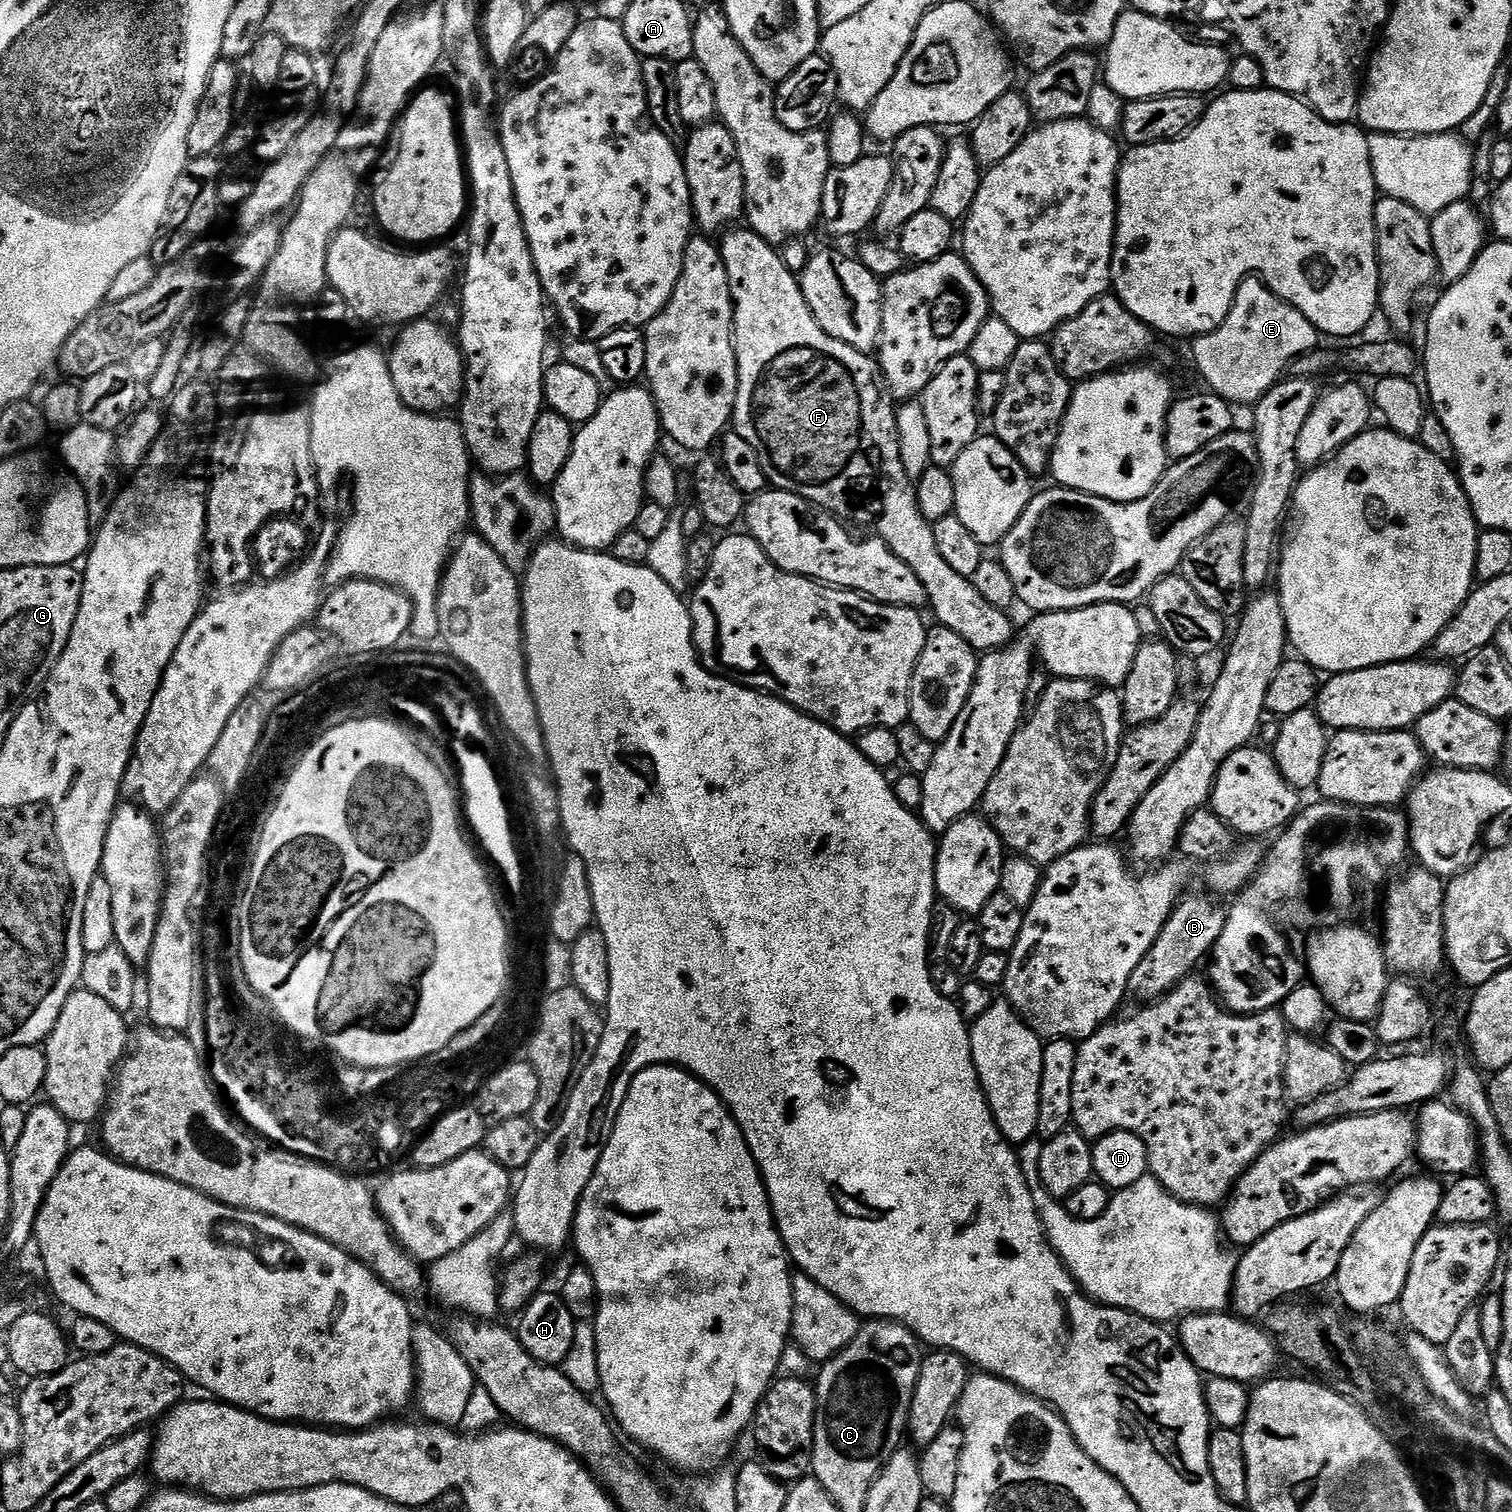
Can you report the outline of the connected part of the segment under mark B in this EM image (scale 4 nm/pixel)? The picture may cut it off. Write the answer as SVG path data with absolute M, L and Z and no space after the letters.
M1207 891L1192 892L1180 897L1175 910L1168 921L1162 926L1154 946L1144 955L1142 962L1134 970L1130 981L1131 991L1141 996L1141 1001L1151 1002L1171 992L1176 985L1181 984L1185 977L1191 975L1196 963L1207 957L1218 942L1222 930L1228 921L1227 911L1219 908L1213 897Z

